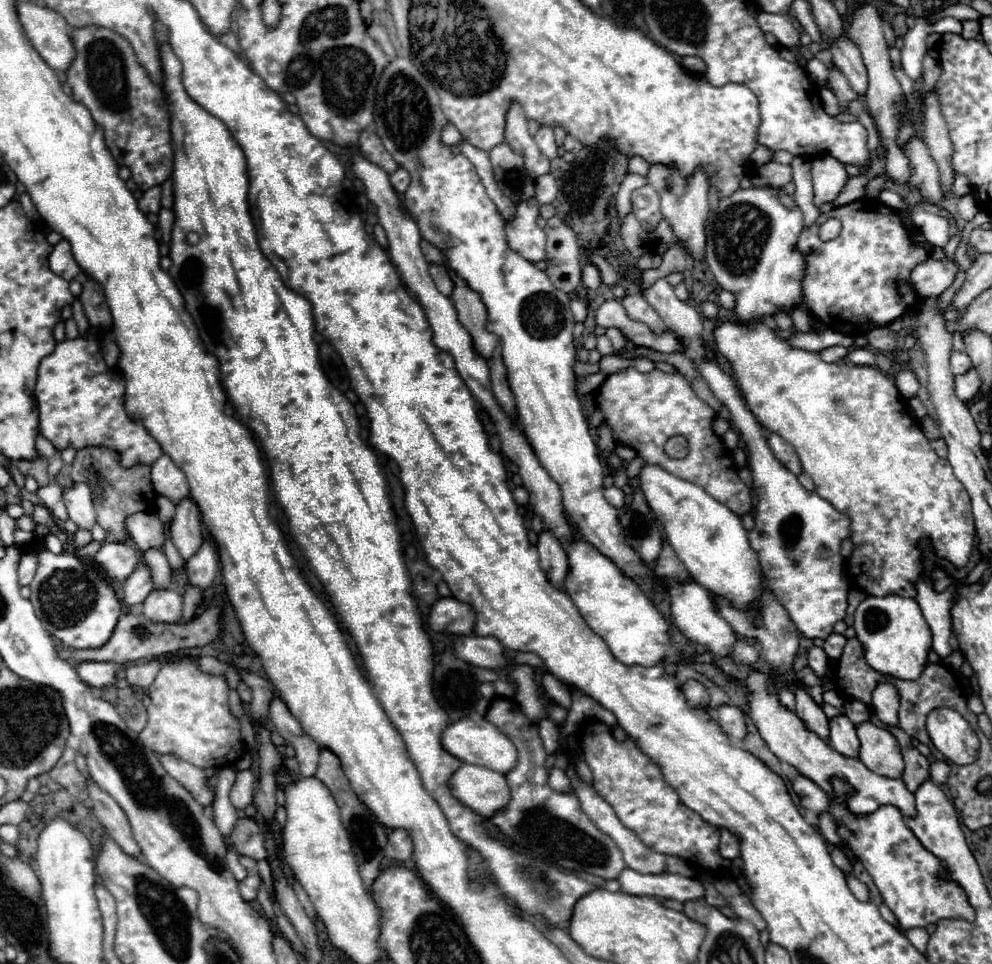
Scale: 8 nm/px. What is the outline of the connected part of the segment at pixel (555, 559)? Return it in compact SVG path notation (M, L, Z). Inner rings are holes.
M541 531L537 539L537 551L541 557L541 569L547 573L549 581L555 587L561 587L567 575L567 557L559 539L551 531Z

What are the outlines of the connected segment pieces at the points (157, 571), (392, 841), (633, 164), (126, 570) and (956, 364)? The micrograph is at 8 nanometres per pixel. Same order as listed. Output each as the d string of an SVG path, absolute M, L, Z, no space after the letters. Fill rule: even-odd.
M151 547L151 549L147 549L147 551L143 553L143 559L145 559L145 561L149 563L149 567L151 567L155 585L157 585L159 589L167 587L169 581L171 581L171 567L169 567L169 563L167 563L165 553L163 553L161 549L157 549L157 547Z
M393 829L389 833L387 845L385 845L385 857L393 861L407 861L413 853L413 841L411 835L405 829Z
M633 155L633 157L629 159L629 171L633 171L633 173L641 173L641 175L647 175L647 169L649 169L649 163L647 163L643 157Z
M131 541L103 543L95 555L95 561L105 569L105 573L117 581L125 581L137 567L141 553Z
M951 353L951 373L953 375L963 375L971 369L971 361L965 353Z

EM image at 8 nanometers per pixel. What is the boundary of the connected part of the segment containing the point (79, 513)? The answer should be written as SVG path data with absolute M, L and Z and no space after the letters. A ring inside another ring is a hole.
M73 483L71 487L63 489L63 501L71 521L83 529L91 529L95 525L95 509L87 483Z

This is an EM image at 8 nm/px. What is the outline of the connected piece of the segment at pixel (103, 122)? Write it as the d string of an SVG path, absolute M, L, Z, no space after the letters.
M81 27L71 31L71 39L75 45L75 59L67 69L67 83L73 89L73 99L83 103L97 125L105 129L105 143L111 151L117 165L125 165L131 169L131 179L145 191L153 185L161 185L171 177L173 171L173 145L171 145L171 115L167 109L165 93L159 85L155 85L145 69L137 63L131 45L111 29L103 27Z

